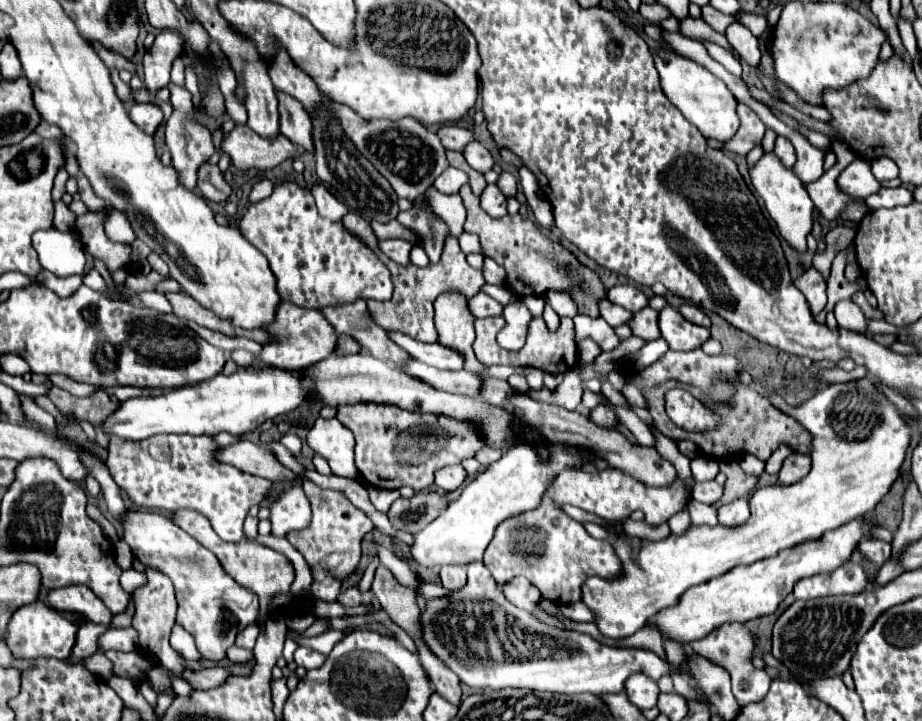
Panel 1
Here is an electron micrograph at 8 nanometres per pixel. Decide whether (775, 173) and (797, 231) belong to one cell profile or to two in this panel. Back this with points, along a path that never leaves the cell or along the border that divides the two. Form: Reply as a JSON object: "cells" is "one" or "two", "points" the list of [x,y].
{"cells":"one","points":[[795,229]]}

